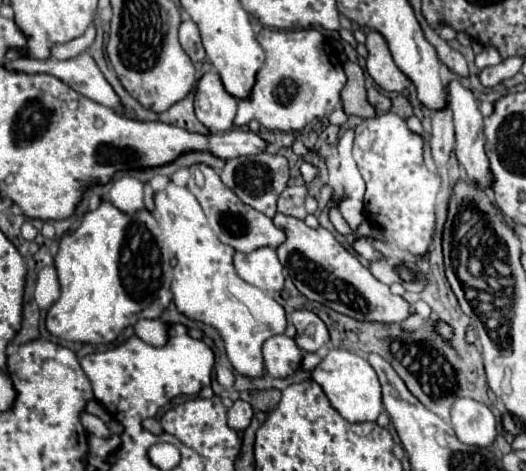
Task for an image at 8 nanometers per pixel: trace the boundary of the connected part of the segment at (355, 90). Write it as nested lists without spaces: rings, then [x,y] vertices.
[[[347,61],[343,65],[345,75],[347,75],[347,85],[341,91],[341,99],[343,99],[343,107],[347,115],[357,115],[357,117],[373,117],[375,109],[371,107],[371,103],[367,101],[367,89],[365,89],[365,73],[357,63]]]

